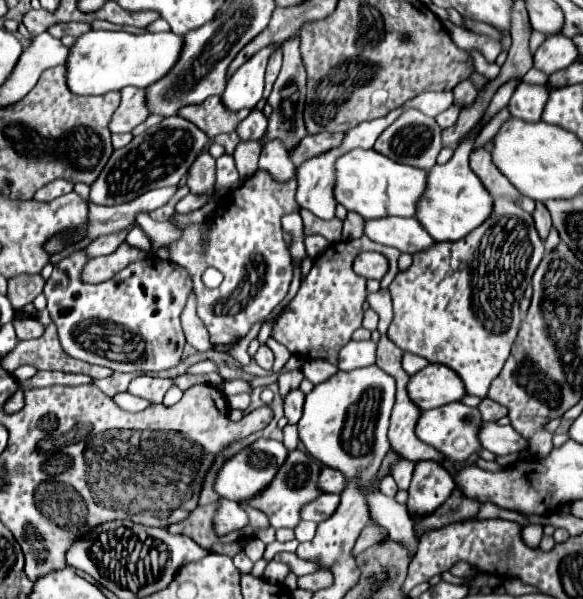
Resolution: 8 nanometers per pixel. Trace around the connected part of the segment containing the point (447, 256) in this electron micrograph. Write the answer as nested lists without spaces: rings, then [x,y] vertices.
[[[496,198],[494,200],[494,212],[490,214],[490,218],[478,226],[474,232],[470,232],[468,236],[464,236],[462,240],[456,240],[456,242],[436,242],[432,248],[428,250],[422,250],[422,252],[416,252],[414,254],[414,262],[410,268],[406,270],[398,270],[398,274],[394,276],[392,284],[390,284],[390,294],[392,294],[392,302],[394,302],[394,320],[388,328],[388,338],[402,350],[402,352],[410,352],[410,354],[418,354],[422,358],[426,358],[428,362],[438,362],[438,364],[444,364],[448,368],[452,368],[464,382],[466,386],[466,392],[468,394],[474,394],[474,396],[480,396],[480,398],[486,398],[486,392],[488,392],[488,386],[490,382],[500,374],[508,354],[510,354],[510,348],[518,336],[518,330],[520,330],[520,300],[524,296],[524,290],[526,286],[530,284],[530,278],[534,274],[534,270],[538,268],[540,260],[544,256],[544,244],[534,228],[534,220],[528,212],[524,212],[518,204],[514,204],[514,200],[506,200],[506,198]]]

